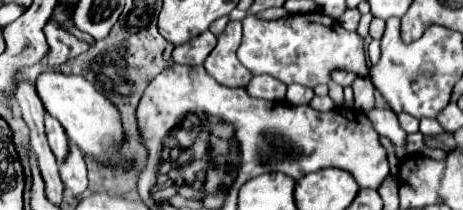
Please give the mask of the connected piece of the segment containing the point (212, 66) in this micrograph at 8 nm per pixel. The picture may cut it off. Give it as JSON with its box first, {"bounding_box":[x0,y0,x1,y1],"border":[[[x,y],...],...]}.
{"bounding_box":[204,21,253,86],"border":[[[230,21],[225,32],[219,36],[217,48],[207,56],[204,68],[225,86],[245,86],[253,74],[238,60],[237,49],[242,41],[242,24],[240,21]]]}

